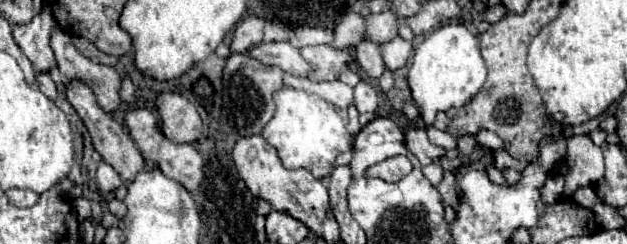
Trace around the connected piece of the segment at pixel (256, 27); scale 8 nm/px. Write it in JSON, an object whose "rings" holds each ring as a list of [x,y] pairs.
{"rings":[[[251,16],[237,23],[233,39],[231,39],[231,51],[245,53],[255,45],[261,45],[263,41],[265,21],[259,17]]]}

